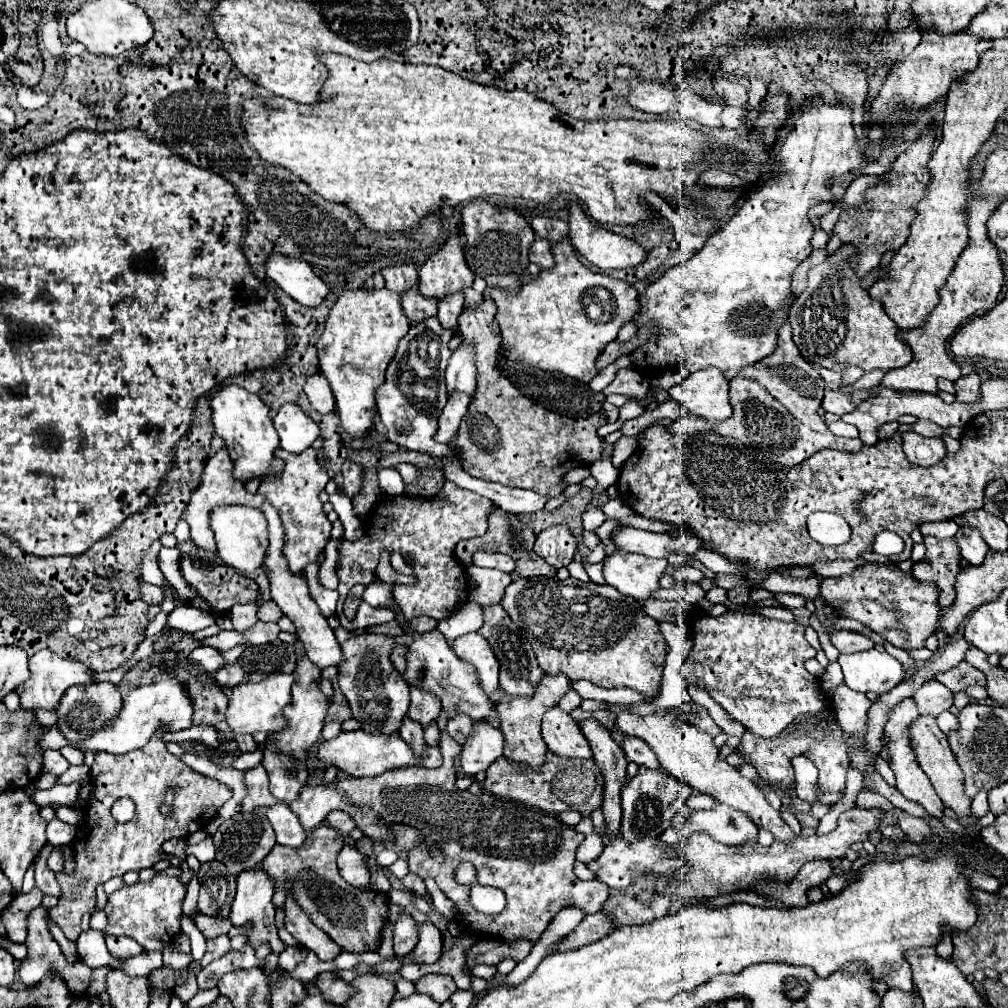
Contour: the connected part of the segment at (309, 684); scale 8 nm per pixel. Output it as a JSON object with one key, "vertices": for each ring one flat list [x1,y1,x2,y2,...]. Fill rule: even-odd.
{"vertices":[[308,658,298,660,294,674,296,674,296,682,292,686,292,702,284,708,288,726,280,734,272,736,272,742,268,742,264,748,264,760,262,760,262,766,268,770,268,776,270,776,270,792,282,802,292,802,296,798,298,790,306,784,304,782,304,778,306,778,304,762,308,758,308,748,320,740,320,732,324,728,326,704,328,704,328,698,316,686,316,678,320,678,320,670,316,670,316,666,312,666,312,662,308,662],[294,760,300,760,302,764,298,766,296,780,290,780,288,770,296,768]]}

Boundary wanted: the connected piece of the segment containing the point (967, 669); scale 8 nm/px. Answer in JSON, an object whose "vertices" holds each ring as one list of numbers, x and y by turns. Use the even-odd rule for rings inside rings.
{"vertices":[[960,662,956,668,952,668,952,670,944,672,944,674,938,674,938,682,942,682,952,692,960,692,968,684,984,686,986,684,986,676,980,670,976,670,974,666,970,666,966,662]]}

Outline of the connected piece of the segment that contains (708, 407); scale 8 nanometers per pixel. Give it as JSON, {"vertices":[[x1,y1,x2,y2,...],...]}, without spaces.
{"vertices":[[714,366,688,374,678,386,670,388,670,396,680,402,684,412,708,420,724,420,732,416,728,378]]}

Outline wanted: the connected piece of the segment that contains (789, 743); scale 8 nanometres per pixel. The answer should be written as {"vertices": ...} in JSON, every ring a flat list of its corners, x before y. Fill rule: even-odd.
{"vertices":[[826,710,826,712,822,712,822,714,808,714,808,716,798,718,796,722,792,722,792,724,790,724,778,738,774,738,774,740,758,738,758,736,752,734,750,730,746,730,744,736,742,736,742,742,740,742,738,750,742,750,742,756,746,758,746,762,750,762,750,764,758,770,760,778,764,778,764,780,768,780,768,782,780,782,780,784,784,786,784,792,788,794,790,782,795,780,794,770,791,765,792,758,798,756,798,754,804,754,804,750,808,752,808,750,810,750,810,744,812,744,814,740,822,740,822,738,832,730,830,724,836,724,836,718,834,718,834,714,832,714,830,710]]}

